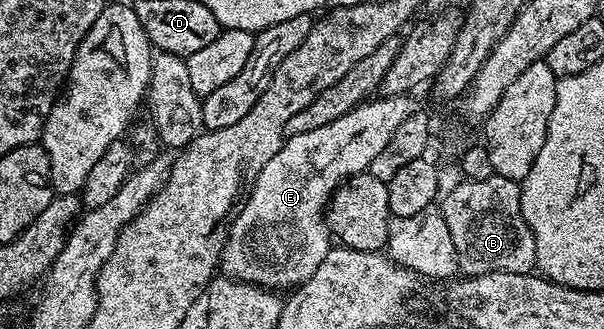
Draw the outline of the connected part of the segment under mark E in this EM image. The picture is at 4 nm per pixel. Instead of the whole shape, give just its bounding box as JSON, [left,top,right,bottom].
[220,94,419,289]

